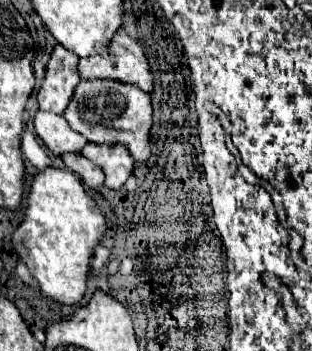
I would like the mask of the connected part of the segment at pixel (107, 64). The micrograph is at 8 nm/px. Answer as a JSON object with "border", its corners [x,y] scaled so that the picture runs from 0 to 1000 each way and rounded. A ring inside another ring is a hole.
{"border":[[[372,94],[346,128],[346,157],[288,157],[250,174],[263,225],[372,225],[429,236],[455,259],[487,259],[487,208],[455,134],[404,94]]]}

